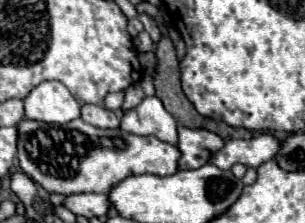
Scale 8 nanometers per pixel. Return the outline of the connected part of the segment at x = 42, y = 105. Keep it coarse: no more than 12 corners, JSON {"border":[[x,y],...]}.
{"border":[[44,81],[24,99],[26,119],[68,123],[80,103],[60,81]]}

